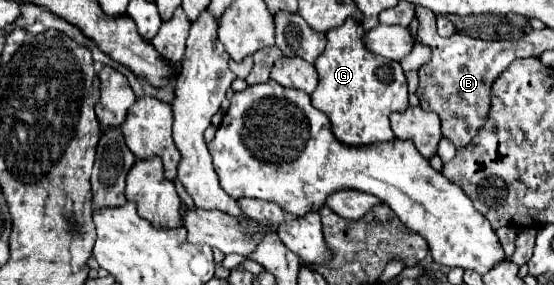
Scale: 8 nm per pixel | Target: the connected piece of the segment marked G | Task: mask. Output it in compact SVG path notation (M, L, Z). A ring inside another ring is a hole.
M346 21L346 25L326 33L328 43L316 63L320 83L310 95L312 105L330 119L334 137L352 147L392 141L394 133L388 117L394 111L404 113L408 109L408 89L402 67L396 61L374 57L366 45L362 45L362 33L364 29L358 21Z

